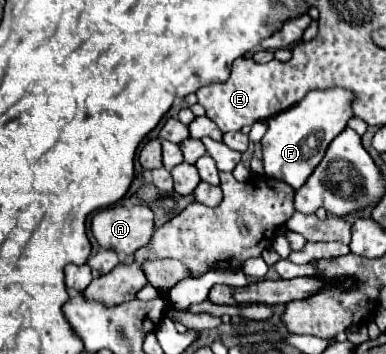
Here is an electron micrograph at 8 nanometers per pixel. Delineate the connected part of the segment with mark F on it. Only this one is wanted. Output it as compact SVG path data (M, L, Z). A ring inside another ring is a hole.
M330 88L322 92L318 90L310 92L310 96L300 100L294 108L272 116L268 120L268 132L262 138L264 174L298 190L322 160L328 144L346 128L346 122L354 116L350 102L352 96L344 88Z

